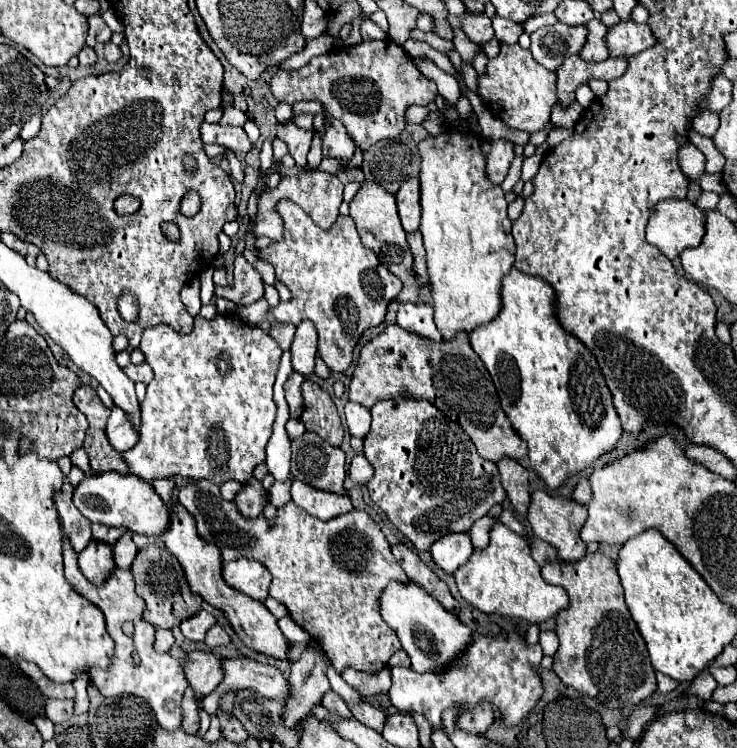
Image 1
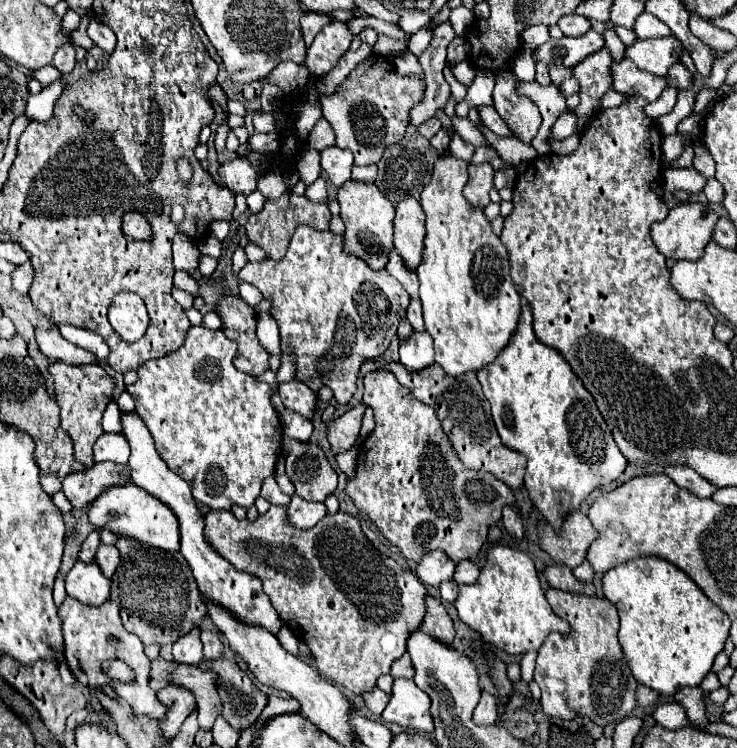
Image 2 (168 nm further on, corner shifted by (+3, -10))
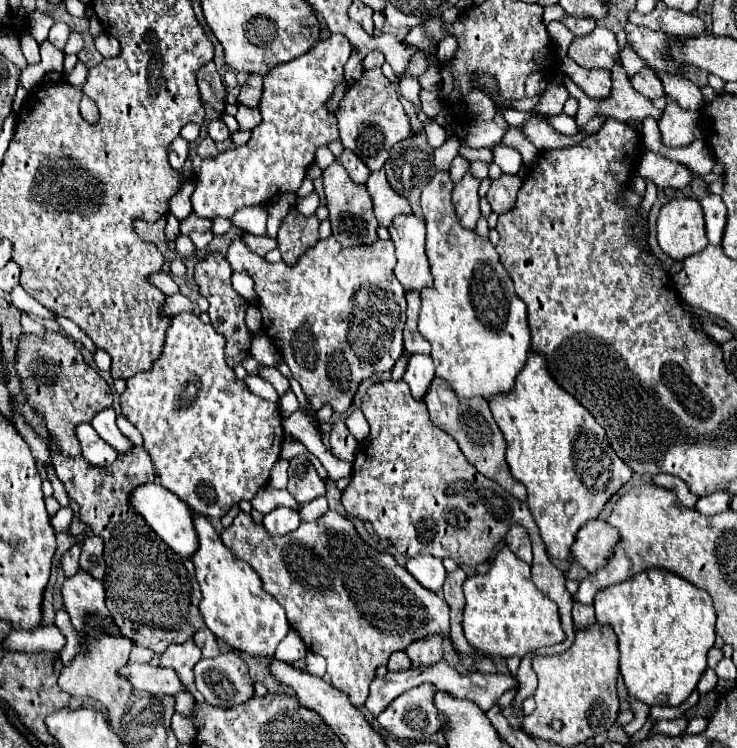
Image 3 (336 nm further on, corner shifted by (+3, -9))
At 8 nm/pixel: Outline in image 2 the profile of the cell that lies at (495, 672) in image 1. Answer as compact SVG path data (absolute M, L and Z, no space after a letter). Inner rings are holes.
M397 678L393 684L391 700L383 710L381 718L385 722L395 722L403 728L411 728L417 732L433 732L429 706L429 696L421 688L417 688L413 680Z

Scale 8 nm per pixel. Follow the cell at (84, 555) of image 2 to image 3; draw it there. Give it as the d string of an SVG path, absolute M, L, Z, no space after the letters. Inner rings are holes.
M77 543L63 555L61 563L63 563L65 575L73 575L79 569L79 555L81 555L81 545L77 545Z

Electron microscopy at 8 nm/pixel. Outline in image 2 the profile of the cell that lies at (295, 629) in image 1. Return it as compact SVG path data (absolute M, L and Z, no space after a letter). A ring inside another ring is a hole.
M283 628L277 638L279 638L279 644L281 644L289 654L293 654L293 656L299 654L299 650L297 650L297 638L291 634L289 628Z

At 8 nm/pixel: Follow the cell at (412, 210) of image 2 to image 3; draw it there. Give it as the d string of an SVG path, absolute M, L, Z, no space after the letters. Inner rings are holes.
M399 215L389 227L389 233L395 243L395 275L399 283L407 291L421 291L433 285L429 259L425 255L425 219L417 215Z

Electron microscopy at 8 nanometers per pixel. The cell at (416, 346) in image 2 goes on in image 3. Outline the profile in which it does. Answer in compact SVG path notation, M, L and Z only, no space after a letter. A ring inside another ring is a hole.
M415 353L411 359L409 359L409 365L407 365L407 371L403 375L403 381L411 387L411 395L415 399L423 399L431 379L435 377L435 371L433 371L433 361L429 355L421 355L421 353Z

